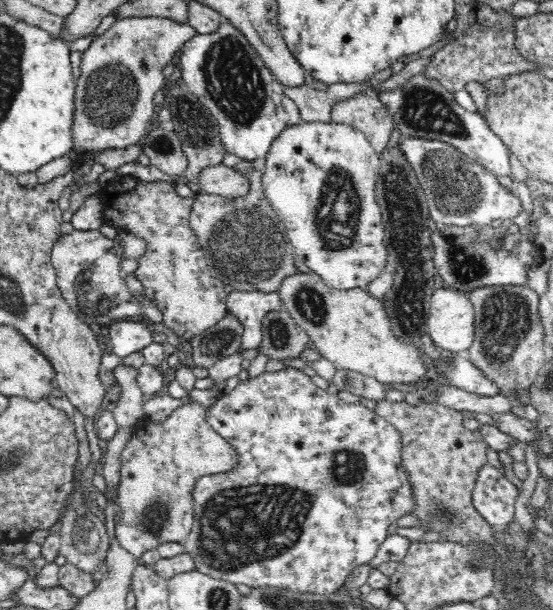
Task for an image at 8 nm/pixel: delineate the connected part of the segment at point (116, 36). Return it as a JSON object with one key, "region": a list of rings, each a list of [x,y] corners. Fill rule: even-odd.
{"region":[[[128,18],[116,21],[102,36],[93,40],[82,56],[82,75],[76,81],[74,96],[74,150],[68,154],[77,164],[98,151],[124,149],[141,143],[154,122],[158,108],[153,104],[156,92],[165,83],[164,69],[172,65],[176,54],[197,36],[194,28],[168,18]]]}

